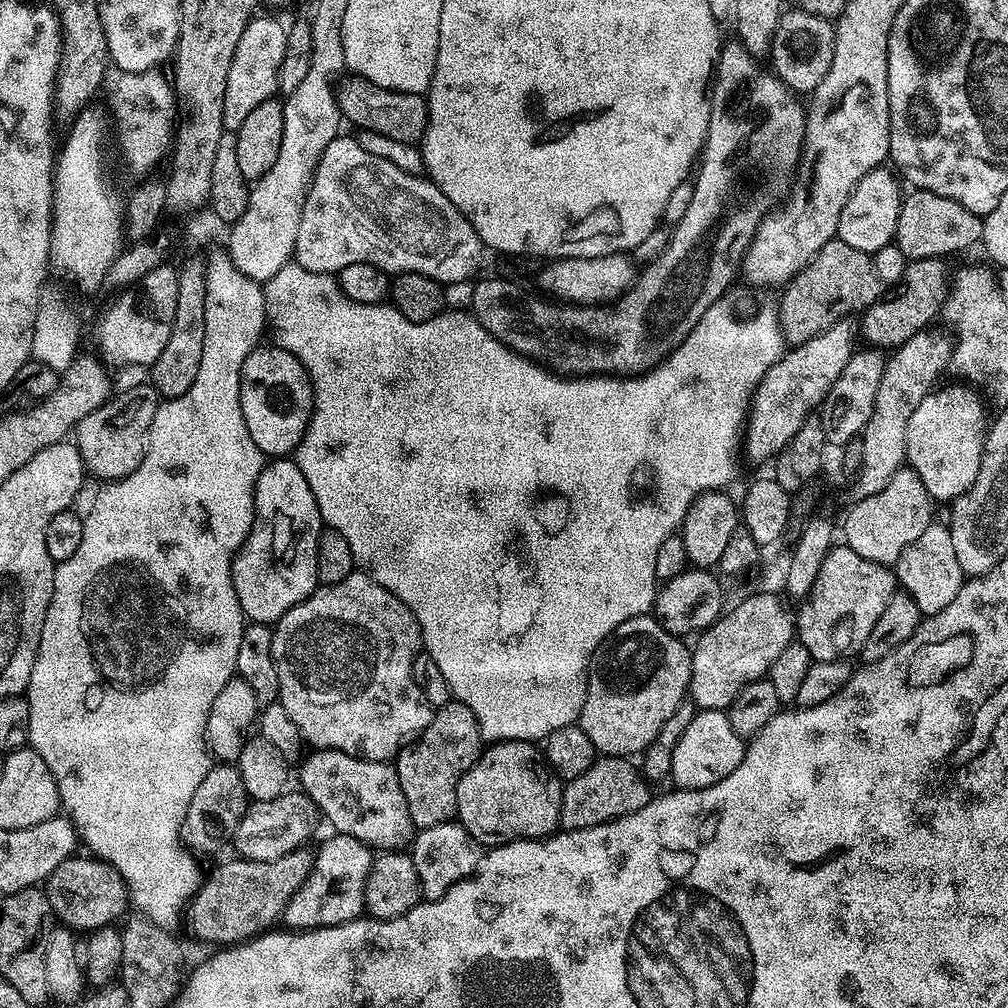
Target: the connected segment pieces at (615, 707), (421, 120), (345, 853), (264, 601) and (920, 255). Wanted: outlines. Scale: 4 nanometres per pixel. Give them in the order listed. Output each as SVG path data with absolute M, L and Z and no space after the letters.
M651 615L622 622L600 643L588 667L586 702L578 721L600 756L632 758L658 738L658 730L689 695L692 653L684 644Z
M353 75L347 79L338 88L340 115L347 123L349 120L360 132L377 132L386 138L394 138L394 142L419 145L423 141L428 125L428 102L421 93L391 92Z
M332 834L315 853L312 872L286 906L283 923L292 930L325 928L358 920L365 915L364 891L372 870L373 849L353 836Z
M276 458L265 463L256 483L256 517L252 523L246 542L236 554L232 564L232 577L238 602L242 606L245 617L253 624L275 625L289 610L298 606L315 592L318 587L318 538L322 531L322 521L318 502L314 502L314 494L302 470L298 470L295 459Z
M912 190L901 199L900 213L898 214L898 226L896 227L896 243L902 250L902 254L908 256L909 261L925 260L926 258L949 258L955 252L964 252L967 248L979 245L982 241L982 230L984 222L981 217L973 214L970 210L966 210L966 206L962 206L958 202L954 202L950 198L942 198L942 194L934 194L933 192L925 192L923 190Z

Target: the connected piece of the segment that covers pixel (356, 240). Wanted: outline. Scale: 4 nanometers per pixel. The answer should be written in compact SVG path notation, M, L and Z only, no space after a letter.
M347 134L337 136L330 146L326 146L302 206L294 253L295 264L311 272L338 274L346 266L366 262L389 274L426 274L440 285L447 286L463 280L471 281L477 275L475 272L480 268L484 252L486 245L480 241L474 226L470 226L454 202L450 202L450 198L446 198L446 194L442 194L442 190L438 190L431 180L421 175L406 174L406 170L398 170L394 162L374 158L374 154L362 150L359 139L352 137L351 140Z

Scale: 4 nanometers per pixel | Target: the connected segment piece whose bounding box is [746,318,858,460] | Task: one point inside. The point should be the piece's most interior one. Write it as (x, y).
(793, 389)

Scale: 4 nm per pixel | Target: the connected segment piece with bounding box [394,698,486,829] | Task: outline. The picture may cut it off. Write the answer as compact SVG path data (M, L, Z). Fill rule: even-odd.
M453 698L435 709L430 726L426 726L426 730L422 730L415 740L401 748L394 757L394 767L398 782L402 782L402 794L406 794L410 818L417 829L457 819L458 782L462 782L466 770L474 766L485 744L474 710Z

